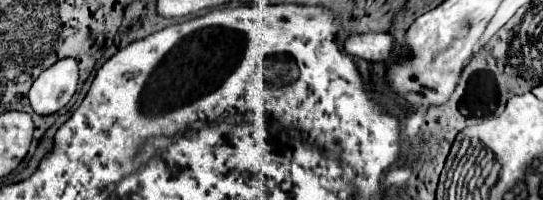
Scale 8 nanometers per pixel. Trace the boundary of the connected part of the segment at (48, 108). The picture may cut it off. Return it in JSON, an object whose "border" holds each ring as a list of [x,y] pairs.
{"border":[[[64,57],[42,71],[30,89],[32,109],[40,115],[50,115],[62,109],[74,95],[78,85],[78,63],[74,57]]]}

